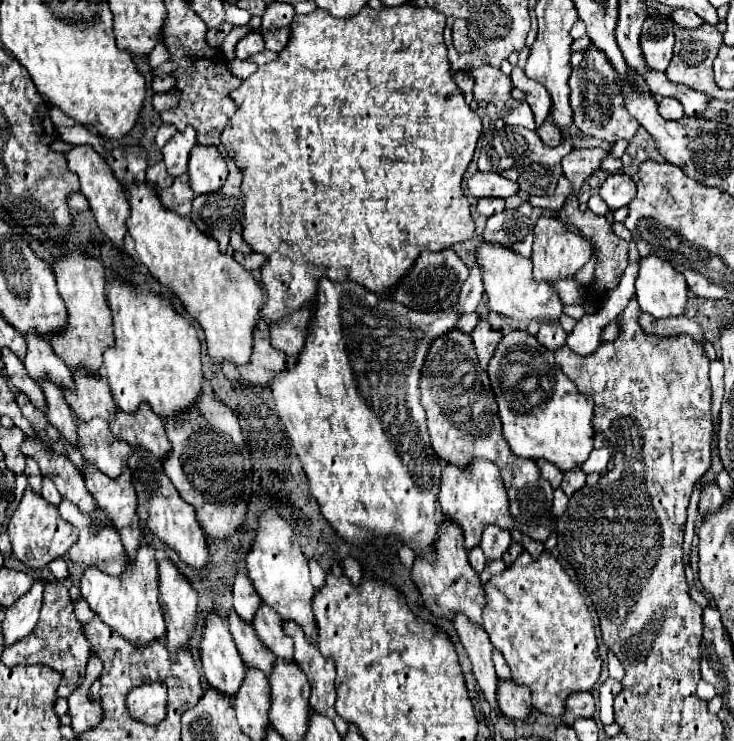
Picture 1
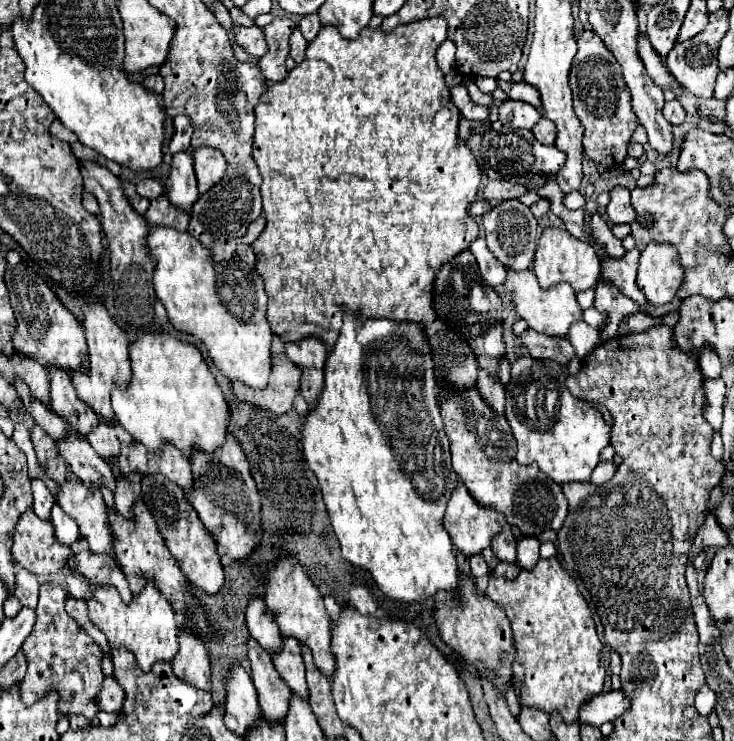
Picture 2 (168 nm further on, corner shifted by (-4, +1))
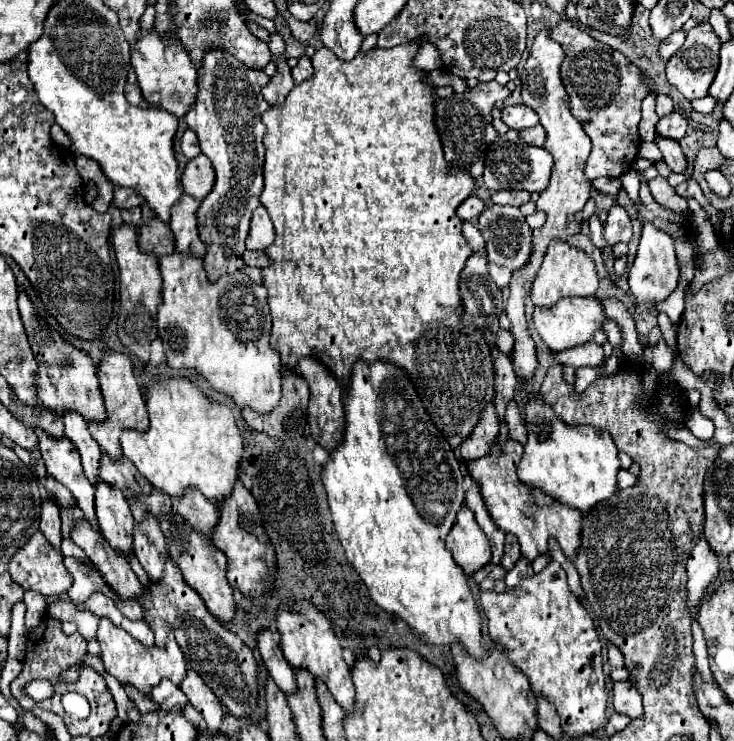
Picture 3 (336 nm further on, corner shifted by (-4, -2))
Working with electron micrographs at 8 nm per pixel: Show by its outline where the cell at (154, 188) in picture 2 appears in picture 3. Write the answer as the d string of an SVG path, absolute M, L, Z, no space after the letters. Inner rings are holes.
M116 187L116 191L114 191L114 203L116 203L118 207L126 207L126 209L130 209L130 207L138 207L138 205L142 205L144 199L140 199L140 195L136 195L132 189Z

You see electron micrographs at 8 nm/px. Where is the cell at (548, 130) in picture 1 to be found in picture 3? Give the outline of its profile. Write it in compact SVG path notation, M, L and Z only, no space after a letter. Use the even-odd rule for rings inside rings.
M534 125L534 127L530 127L530 129L520 131L520 137L522 137L528 145L536 145L536 147L540 147L540 145L544 145L546 131L544 131L542 125Z

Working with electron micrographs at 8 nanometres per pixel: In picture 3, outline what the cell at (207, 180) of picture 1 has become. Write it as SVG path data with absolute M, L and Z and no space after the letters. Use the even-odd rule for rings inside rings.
M198 155L184 167L182 173L182 185L188 195L192 195L196 201L202 201L214 187L216 171L212 163L208 163L208 157Z

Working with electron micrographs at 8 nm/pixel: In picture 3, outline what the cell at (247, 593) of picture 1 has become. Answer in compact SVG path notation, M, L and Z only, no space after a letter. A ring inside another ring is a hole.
M260 629L258 633L258 649L262 655L262 661L270 673L270 677L276 681L276 685L284 693L296 691L296 679L294 679L294 669L288 665L284 659L278 641L274 639L274 633L270 629Z

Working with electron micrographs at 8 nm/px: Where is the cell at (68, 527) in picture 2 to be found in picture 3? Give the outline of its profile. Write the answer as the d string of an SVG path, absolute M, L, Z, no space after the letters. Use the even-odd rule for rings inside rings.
M62 537L62 545L60 545L60 549L62 549L62 555L64 555L64 557L86 559L86 555L76 547L76 543L72 543L72 539L70 539L70 537Z

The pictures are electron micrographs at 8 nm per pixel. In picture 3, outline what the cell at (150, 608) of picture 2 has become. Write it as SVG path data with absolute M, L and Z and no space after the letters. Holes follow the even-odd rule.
M100 619L98 631L96 631L96 641L100 643L100 653L102 653L102 663L106 671L116 677L120 683L130 683L144 695L150 693L154 685L158 685L162 679L170 679L174 685L180 685L184 675L186 675L186 665L184 665L184 655L180 651L180 645L176 639L172 639L172 631L168 635L168 641L164 647L152 645L144 647L136 643L122 627L116 627L114 623L108 623L108 619Z

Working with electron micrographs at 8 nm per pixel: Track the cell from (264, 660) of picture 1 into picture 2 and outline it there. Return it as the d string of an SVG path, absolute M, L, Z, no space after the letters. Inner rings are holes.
M248 640L248 660L264 720L268 724L282 724L288 714L292 692L288 692L286 684L280 680L280 674L272 664L272 656L268 656L256 640Z

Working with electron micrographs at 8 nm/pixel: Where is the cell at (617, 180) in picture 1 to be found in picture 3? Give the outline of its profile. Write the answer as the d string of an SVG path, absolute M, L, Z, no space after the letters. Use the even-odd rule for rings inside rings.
M618 203L608 211L608 219L606 219L606 225L604 225L604 237L606 237L610 247L620 243L620 241L628 243L632 239L630 217L628 217L626 209Z

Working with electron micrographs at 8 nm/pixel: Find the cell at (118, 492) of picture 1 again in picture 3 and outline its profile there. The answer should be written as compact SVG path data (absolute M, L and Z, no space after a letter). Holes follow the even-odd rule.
M166 559L164 575L160 577L160 581L150 579L148 587L144 589L144 595L140 595L140 605L144 609L144 621L154 631L156 643L160 647L166 643L166 633L170 629L174 629L176 641L182 647L186 663L190 665L190 669L194 669L196 673L200 673L204 677L204 681L212 687L212 691L226 705L226 709L236 717L254 715L254 709L256 709L256 661L254 661L252 651L242 643L242 639L236 633L232 633L228 627L224 627L218 619L212 619L212 613L204 607L204 601L200 599L200 595L196 595L196 591L192 591L184 583L184 579L180 579L180 569L176 567L176 563L172 559Z

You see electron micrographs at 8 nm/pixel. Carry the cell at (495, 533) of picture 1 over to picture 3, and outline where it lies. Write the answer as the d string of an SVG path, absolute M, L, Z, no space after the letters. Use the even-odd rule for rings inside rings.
M506 533L506 545L504 545L504 557L502 557L502 567L506 571L510 571L514 567L514 563L518 561L520 557L520 547L516 543L516 535L512 533Z

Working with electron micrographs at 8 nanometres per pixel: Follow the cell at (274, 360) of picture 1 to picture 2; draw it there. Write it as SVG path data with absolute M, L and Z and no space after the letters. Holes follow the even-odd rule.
M274 336L272 340L272 376L268 388L256 392L244 384L234 384L234 394L238 400L248 402L260 410L272 414L286 414L294 406L294 398L300 392L300 368L292 364L286 356L284 342Z

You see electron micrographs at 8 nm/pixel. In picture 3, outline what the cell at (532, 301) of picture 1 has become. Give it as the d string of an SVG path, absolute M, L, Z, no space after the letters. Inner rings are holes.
M568 297L568 299L560 299L560 303L556 303L556 307L534 307L534 327L538 331L538 335L542 337L542 341L548 345L550 351L564 351L576 345L584 345L586 341L592 339L592 333L596 329L600 329L602 321L604 321L604 311L600 307L600 303L594 297Z

